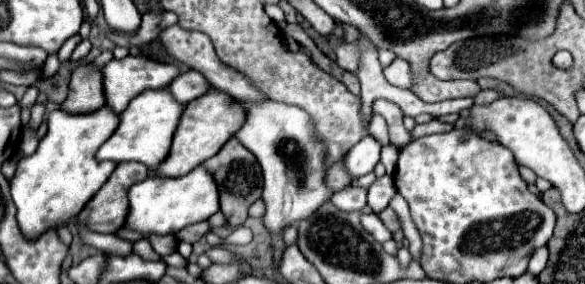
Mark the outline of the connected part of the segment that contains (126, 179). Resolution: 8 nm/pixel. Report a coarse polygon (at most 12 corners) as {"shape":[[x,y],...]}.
{"shape":[[118,163],[78,213],[78,225],[116,233],[128,189],[148,175],[142,163]]}

